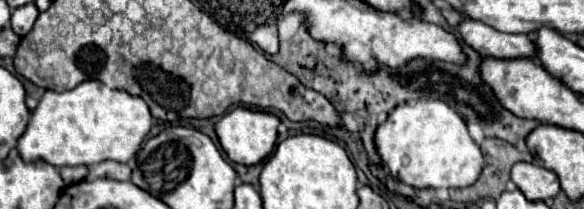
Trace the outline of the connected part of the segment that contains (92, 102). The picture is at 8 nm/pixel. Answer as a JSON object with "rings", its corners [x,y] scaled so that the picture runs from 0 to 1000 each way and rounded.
{"rings":[[[146,383],[115,440],[80,431],[57,536],[46,622],[29,670],[33,746],[43,775],[74,766],[87,794],[156,794],[180,766],[221,775],[259,622],[252,498],[217,440],[183,421],[170,383]]]}

